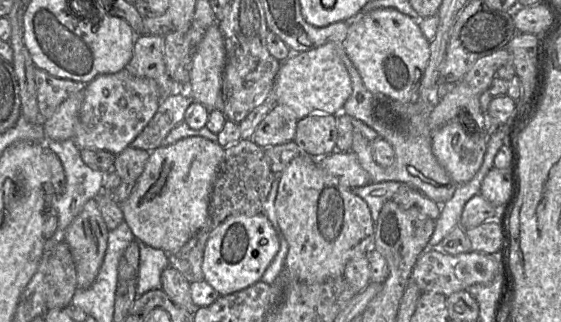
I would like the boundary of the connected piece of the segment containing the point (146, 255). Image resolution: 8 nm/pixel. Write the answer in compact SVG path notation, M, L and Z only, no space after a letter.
M139 243L139 270L136 296L162 288L161 274L169 266L168 254L161 250Z

